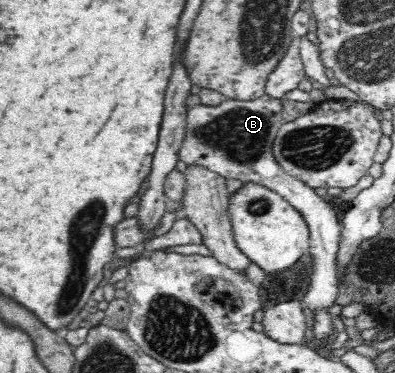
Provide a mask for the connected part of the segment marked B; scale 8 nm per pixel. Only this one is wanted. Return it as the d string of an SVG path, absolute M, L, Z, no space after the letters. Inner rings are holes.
M265 93L253 101L229 99L221 101L215 107L195 105L187 109L185 137L181 141L179 160L187 165L199 164L223 177L240 179L242 182L253 182L263 185L284 197L307 222L310 239L311 273L307 283L307 293L302 300L314 313L313 333L315 343L323 346L317 352L332 355L331 344L326 339L333 333L333 316L327 311L336 301L338 294L338 269L336 264L339 251L339 237L342 224L339 223L333 205L323 201L318 193L304 181L289 175L274 158L272 145L281 123L281 101ZM328 351L328 353L326 353Z

